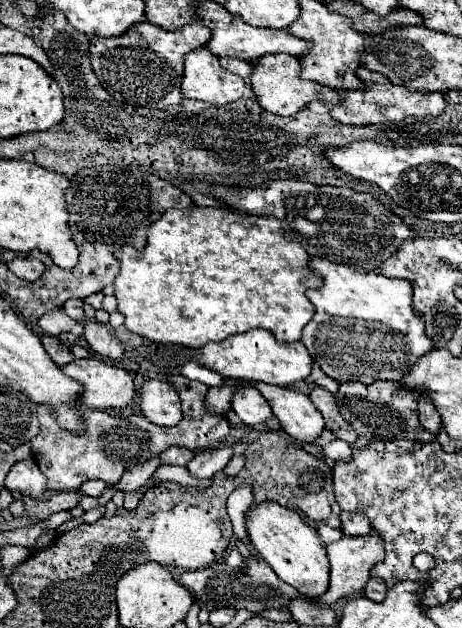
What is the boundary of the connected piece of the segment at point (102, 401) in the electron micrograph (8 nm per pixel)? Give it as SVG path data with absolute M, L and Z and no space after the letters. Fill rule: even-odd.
M89 356L83 360L73 360L67 366L61 366L61 370L73 378L75 382L79 382L83 386L81 394L79 394L79 404L85 408L97 408L97 410L105 410L105 408L125 408L127 404L133 402L135 396L135 384L133 378L129 376L127 370L115 366L115 364L107 364L97 356Z

